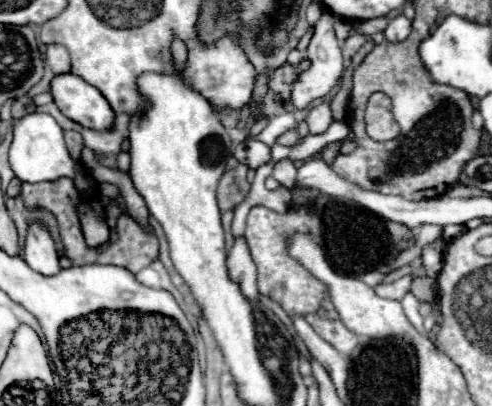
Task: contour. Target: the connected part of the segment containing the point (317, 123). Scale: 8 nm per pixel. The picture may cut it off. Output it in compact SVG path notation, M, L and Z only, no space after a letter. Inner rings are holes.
M321 102L321 104L313 106L313 108L307 112L307 118L305 118L305 120L307 120L307 126L309 126L309 132L311 132L311 134L321 134L321 132L325 132L325 130L331 126L331 122L333 122L329 104L327 104L327 102Z

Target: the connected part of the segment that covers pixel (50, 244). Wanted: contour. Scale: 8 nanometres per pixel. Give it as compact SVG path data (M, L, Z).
M39 224L29 226L29 234L25 240L25 248L23 248L23 260L35 272L45 274L45 276L53 276L61 270L55 242L49 236L49 232L45 228L41 228Z

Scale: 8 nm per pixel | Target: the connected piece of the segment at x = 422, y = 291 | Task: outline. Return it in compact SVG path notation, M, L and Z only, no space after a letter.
M413 278L411 282L411 294L419 298L421 302L431 302L437 296L437 282L435 278Z

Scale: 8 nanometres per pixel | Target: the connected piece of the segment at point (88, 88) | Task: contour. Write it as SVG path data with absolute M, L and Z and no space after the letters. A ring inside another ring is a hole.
M75 74L55 76L51 82L51 92L57 108L73 122L97 132L107 132L113 128L115 112L111 104L83 78Z

